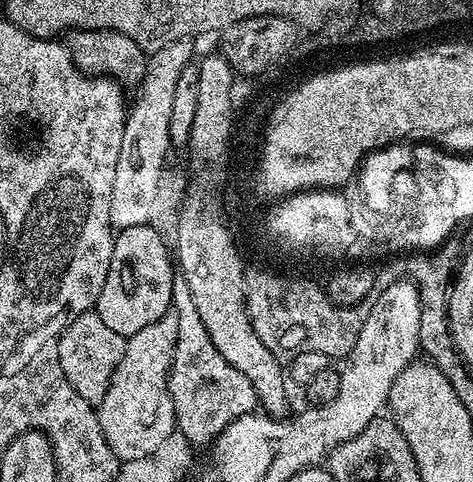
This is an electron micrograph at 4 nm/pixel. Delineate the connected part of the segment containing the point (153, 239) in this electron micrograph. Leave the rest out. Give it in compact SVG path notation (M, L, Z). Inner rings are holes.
M155 225L135 226L119 231L112 243L110 272L106 272L106 284L98 296L94 313L125 340L134 332L142 332L146 324L154 324L167 310L172 309L172 280L174 258L170 246L155 230Z

